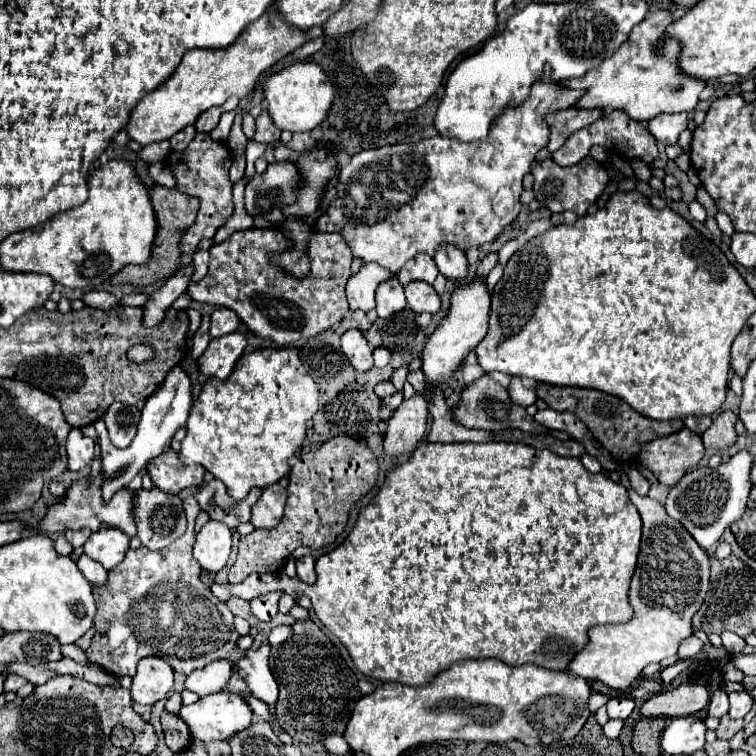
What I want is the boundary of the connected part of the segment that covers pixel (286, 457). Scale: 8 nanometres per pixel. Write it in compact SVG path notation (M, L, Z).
M262 348L248 352L226 380L208 378L202 386L186 422L180 462L204 466L212 476L224 482L234 500L244 500L250 488L268 488L290 474L290 460L296 456L306 438L306 422L316 414L318 398L318 385L302 368L296 348Z

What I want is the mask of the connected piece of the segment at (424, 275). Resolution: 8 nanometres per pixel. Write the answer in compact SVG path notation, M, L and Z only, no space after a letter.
M418 254L416 258L408 260L406 266L398 272L398 280L402 286L406 286L414 280L424 280L428 284L434 284L436 276L438 276L438 266L436 266L434 258L428 254Z

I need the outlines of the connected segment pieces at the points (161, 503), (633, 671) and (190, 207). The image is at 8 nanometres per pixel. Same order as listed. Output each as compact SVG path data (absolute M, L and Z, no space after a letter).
M158 488L136 492L134 520L138 526L138 538L148 550L166 548L186 530L182 500Z
M628 490L628 496L644 522L638 566L630 586L634 618L626 624L594 626L590 630L590 642L568 666L572 674L590 682L600 680L616 690L628 690L644 666L678 652L678 644L692 636L692 616L700 610L710 584L708 554L688 534L688 530L684 530L680 522L672 520L656 500L638 496L634 490Z
M154 186L150 192L152 198L152 206L154 206L154 214L156 214L156 238L154 238L154 246L152 246L152 258L146 264L140 266L126 266L122 272L114 274L110 284L112 286L134 286L134 288L142 288L142 286L152 286L156 282L162 282L164 278L168 278L170 274L174 274L180 266L180 250L178 250L178 242L182 238L182 234L188 230L188 226L192 226L192 222L196 220L198 214L198 200L196 198L188 198L180 192L176 192L174 188L164 188L164 186Z

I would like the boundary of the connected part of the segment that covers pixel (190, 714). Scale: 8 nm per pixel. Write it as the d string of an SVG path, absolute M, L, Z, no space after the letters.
M218 692L218 694L210 694L210 696L200 698L196 704L182 706L180 718L188 724L188 728L192 732L192 738L198 738L202 742L210 742L210 740L230 740L232 734L238 734L240 730L246 730L252 724L254 714L240 694Z

